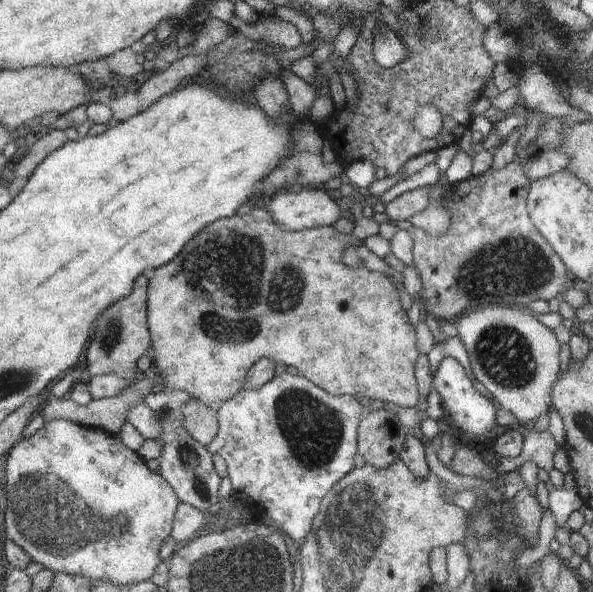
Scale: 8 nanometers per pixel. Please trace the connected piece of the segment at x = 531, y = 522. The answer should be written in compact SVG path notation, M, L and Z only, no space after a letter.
M525 487L518 491L511 502L515 504L515 514L521 520L521 533L526 538L529 546L536 546L538 528L543 508L531 491Z

